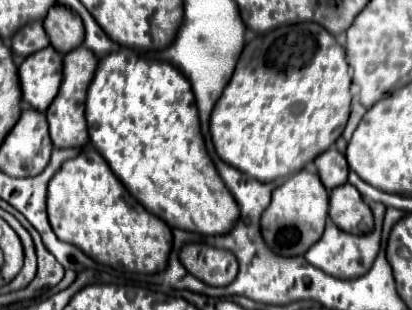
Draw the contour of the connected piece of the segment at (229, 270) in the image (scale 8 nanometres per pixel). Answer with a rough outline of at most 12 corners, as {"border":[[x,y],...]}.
{"border":[[187,244],[181,264],[209,286],[237,276],[231,252]]}

